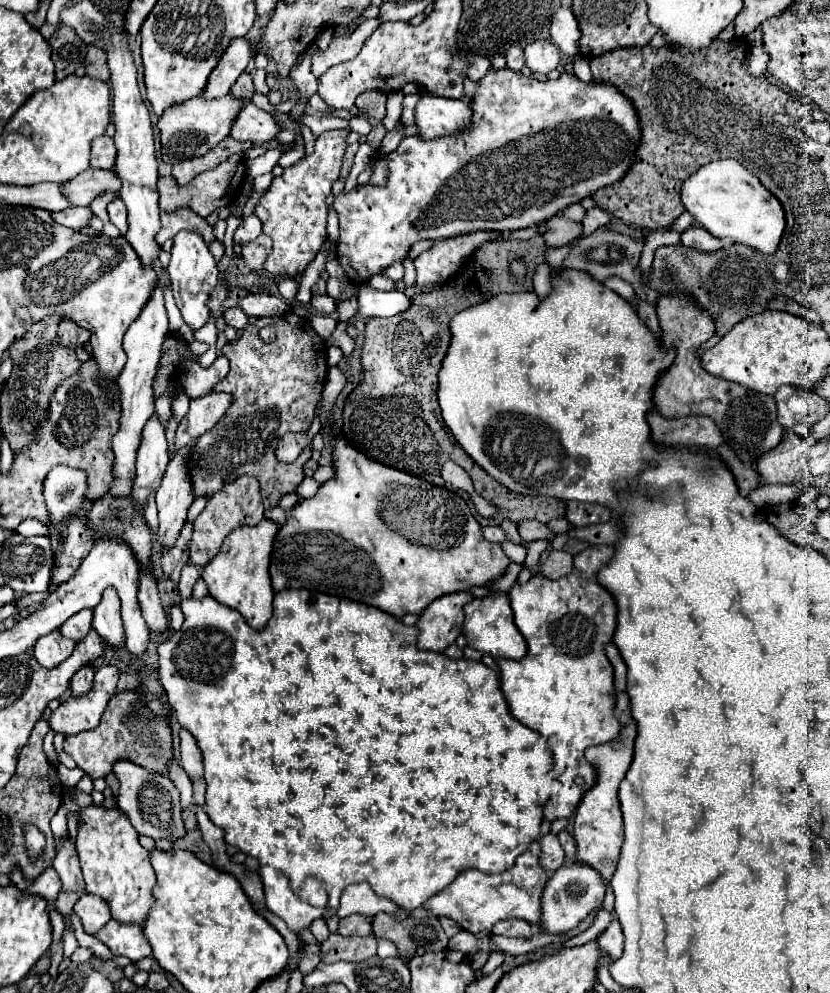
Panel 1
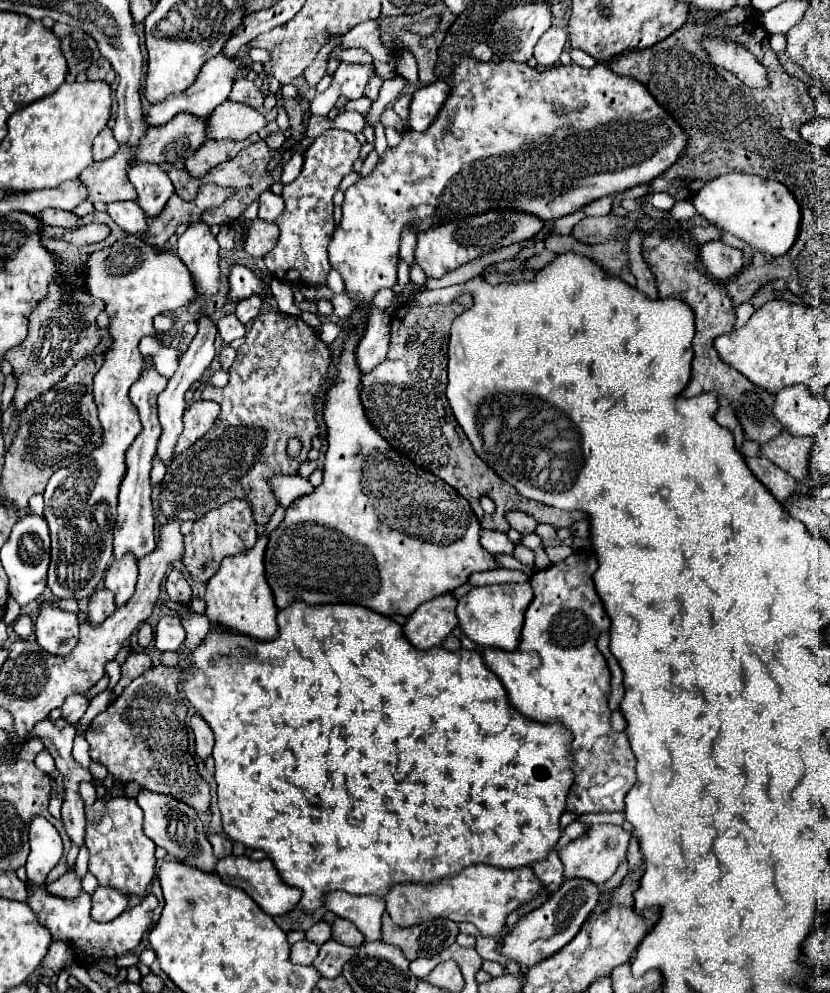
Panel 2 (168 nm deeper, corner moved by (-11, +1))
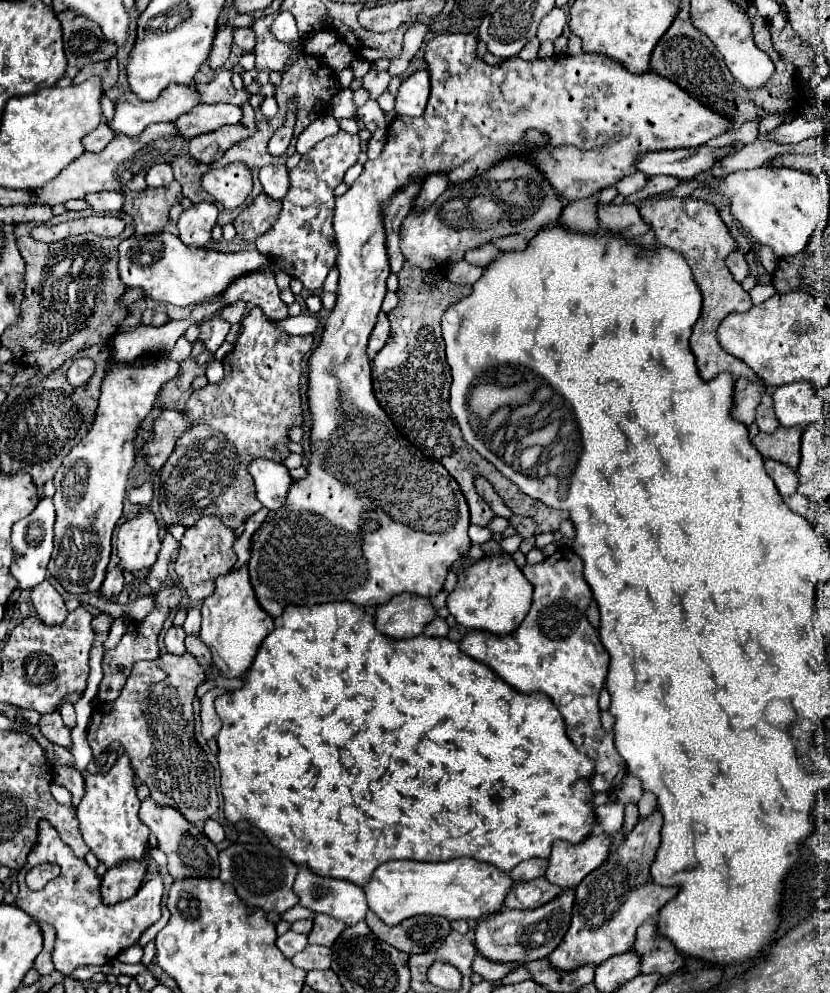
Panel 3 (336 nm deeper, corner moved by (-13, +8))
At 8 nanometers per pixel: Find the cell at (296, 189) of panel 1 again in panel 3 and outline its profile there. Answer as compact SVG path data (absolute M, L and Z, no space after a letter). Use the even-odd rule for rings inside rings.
M344 130L324 138L312 146L310 152L302 154L298 166L290 170L290 190L282 200L282 212L276 224L266 234L256 238L256 248L264 250L264 254L272 254L292 278L304 284L306 290L322 288L328 272L336 264L338 248L332 228L334 188L344 180L346 170L356 164L358 154L358 134L348 134Z

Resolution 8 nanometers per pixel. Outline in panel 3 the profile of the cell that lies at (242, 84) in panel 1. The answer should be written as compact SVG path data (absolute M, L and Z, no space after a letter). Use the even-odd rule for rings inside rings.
M220 70L212 82L208 84L198 84L196 82L196 92L200 96L200 104L216 104L216 102L228 102L228 104L242 104L248 100L246 90L236 90L232 84L232 72L230 70Z

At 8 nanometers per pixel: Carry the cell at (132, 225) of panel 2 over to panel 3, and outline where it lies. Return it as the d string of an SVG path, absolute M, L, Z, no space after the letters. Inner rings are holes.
M96 192L84 198L96 212L120 212L124 206L124 196L120 192Z

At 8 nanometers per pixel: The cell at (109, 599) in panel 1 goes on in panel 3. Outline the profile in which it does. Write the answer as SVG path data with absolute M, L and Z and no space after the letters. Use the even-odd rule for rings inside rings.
M148 508L140 510L118 530L118 566L124 572L148 570L160 552L160 536L156 514Z

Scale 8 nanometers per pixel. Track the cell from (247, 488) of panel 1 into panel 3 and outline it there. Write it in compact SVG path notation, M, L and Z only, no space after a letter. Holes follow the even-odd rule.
M204 516L204 518L200 518L200 522L196 522L196 526L190 526L186 530L184 538L180 540L182 546L178 550L174 568L176 568L180 586L184 588L184 592L188 594L192 604L198 604L204 598L208 598L210 594L214 594L214 580L232 570L232 566L236 562L236 554L232 552L234 540L236 540L234 530L226 528L224 522L220 522L220 518L216 518L216 516Z

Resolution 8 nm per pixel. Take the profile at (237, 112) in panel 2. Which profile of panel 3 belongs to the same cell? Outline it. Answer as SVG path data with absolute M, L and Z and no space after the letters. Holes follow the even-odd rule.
M198 104L190 112L178 116L174 126L180 130L182 138L192 140L194 136L214 132L220 126L236 124L242 118L242 110L234 104Z

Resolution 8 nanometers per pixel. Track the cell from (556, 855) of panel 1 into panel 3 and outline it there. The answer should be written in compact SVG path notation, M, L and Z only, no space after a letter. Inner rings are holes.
M532 858L532 860L526 860L526 862L520 862L516 868L512 868L508 872L508 876L514 880L514 882L522 882L522 880L532 880L532 878L538 878L538 876L544 876L544 870L546 870L546 860L538 860L538 858Z

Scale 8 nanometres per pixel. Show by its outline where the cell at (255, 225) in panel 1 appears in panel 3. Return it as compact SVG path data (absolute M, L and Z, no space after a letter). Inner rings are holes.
M274 164L274 166L264 166L260 170L260 182L264 186L264 192L274 198L282 200L290 188L288 182L288 168L286 164Z

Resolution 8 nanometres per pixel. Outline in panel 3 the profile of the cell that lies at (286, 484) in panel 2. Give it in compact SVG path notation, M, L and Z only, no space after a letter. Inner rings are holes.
M256 458L248 464L248 472L254 478L258 502L268 510L278 510L284 504L288 486L292 484L288 468L266 458Z

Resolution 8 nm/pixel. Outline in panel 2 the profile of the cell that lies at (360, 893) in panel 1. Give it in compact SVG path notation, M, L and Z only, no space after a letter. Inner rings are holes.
M330 893L326 895L326 909L334 911L338 917L350 919L366 937L366 941L380 941L380 917L386 911L386 901L374 895L350 895L350 893Z

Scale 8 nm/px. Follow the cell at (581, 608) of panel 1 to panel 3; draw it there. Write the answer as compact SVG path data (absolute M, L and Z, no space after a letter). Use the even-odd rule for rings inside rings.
M562 546L544 562L524 564L522 574L532 584L534 596L520 626L506 636L470 630L460 640L460 650L490 666L518 692L530 694L540 690L550 696L566 722L566 734L572 744L596 764L596 772L590 778L592 790L612 792L622 784L626 764L616 752L614 736L606 734L600 726L598 694L604 688L610 658L598 640L598 632L586 620L592 592L582 578L582 562L570 548Z

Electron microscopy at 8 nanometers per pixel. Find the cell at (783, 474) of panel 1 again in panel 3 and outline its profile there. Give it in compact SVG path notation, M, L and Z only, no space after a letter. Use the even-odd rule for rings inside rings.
M778 428L772 434L758 432L756 438L752 438L752 444L760 450L764 458L778 460L792 470L800 464L800 436L802 428Z

